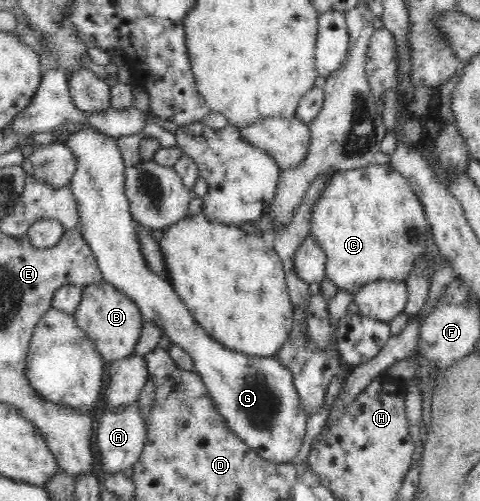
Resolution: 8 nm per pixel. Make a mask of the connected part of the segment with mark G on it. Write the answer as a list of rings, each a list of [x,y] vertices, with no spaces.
[[[87,125],[77,132],[65,134],[64,141],[69,149],[73,150],[73,157],[77,159],[77,166],[69,185],[79,205],[79,229],[96,258],[103,280],[125,293],[138,306],[144,321],[152,322],[162,328],[163,336],[167,336],[171,344],[183,348],[191,356],[195,365],[194,373],[201,375],[208,394],[218,404],[221,417],[234,435],[257,451],[261,458],[281,464],[291,463],[301,450],[309,418],[303,410],[299,394],[295,389],[294,375],[274,356],[249,356],[228,349],[217,342],[207,334],[201,324],[197,323],[170,281],[149,270],[141,252],[136,232],[137,224],[132,219],[124,189],[125,164],[117,139],[104,135],[91,125]]]

